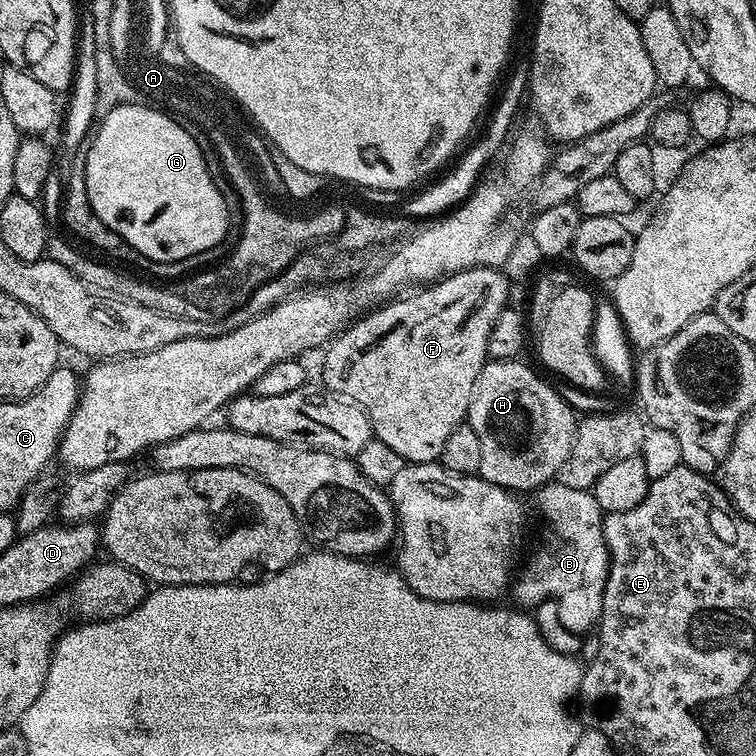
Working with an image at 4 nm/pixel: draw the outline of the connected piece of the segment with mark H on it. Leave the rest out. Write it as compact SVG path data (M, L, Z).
M489 359L485 363L470 394L466 422L474 434L478 434L478 442L482 446L482 462L478 473L480 479L525 494L559 477L562 462L566 462L566 454L570 454L570 446L574 442L578 416L534 369L520 363L519 359Z

